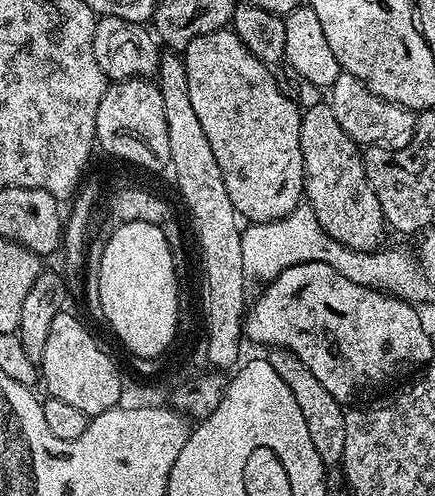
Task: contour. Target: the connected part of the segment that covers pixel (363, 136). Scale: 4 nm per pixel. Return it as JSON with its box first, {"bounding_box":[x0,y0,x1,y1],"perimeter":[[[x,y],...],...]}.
{"bounding_box":[328,72,418,149],"perimeter":[[[342,72],[336,83],[330,85],[328,103],[340,127],[344,127],[344,131],[348,131],[348,135],[360,147],[372,145],[383,145],[387,149],[408,147],[414,129],[418,126],[415,110],[405,109],[396,103],[388,103],[380,99],[375,93],[368,91],[368,87],[360,83],[360,79],[347,73]]]}

